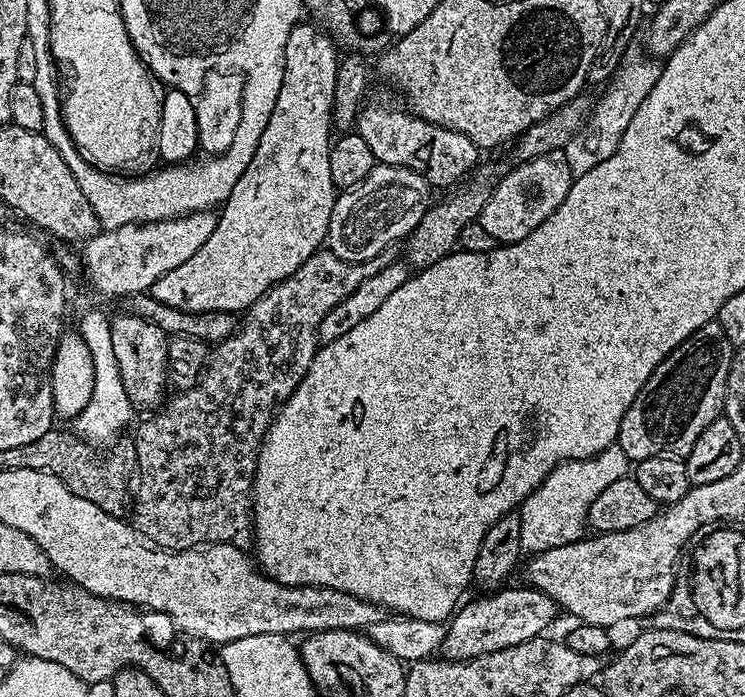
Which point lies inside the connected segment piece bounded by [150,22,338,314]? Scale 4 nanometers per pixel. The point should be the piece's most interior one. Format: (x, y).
(278, 214)

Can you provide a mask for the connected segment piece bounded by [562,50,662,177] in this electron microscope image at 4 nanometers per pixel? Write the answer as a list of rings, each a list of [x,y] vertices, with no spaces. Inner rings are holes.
[[[629,51],[620,61],[620,68],[608,81],[604,92],[592,106],[592,112],[584,123],[584,129],[574,138],[570,138],[568,145],[563,148],[564,157],[570,166],[573,177],[586,174],[586,170],[594,170],[598,162],[606,162],[614,150],[618,150],[618,142],[622,142],[622,134],[626,134],[626,126],[630,126],[630,118],[638,111],[638,106],[646,99],[646,94],[654,90],[654,82],[658,82],[662,67],[659,59],[645,54],[643,51]]]

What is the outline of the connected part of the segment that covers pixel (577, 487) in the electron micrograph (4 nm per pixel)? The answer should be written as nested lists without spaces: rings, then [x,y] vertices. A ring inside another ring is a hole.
[[[617,443],[610,445],[606,450],[602,450],[597,456],[591,456],[585,460],[568,460],[565,464],[557,466],[557,468],[524,499],[523,504],[521,504],[518,509],[520,525],[522,526],[521,553],[535,554],[537,552],[545,552],[554,546],[566,546],[581,539],[586,532],[588,511],[590,510],[590,504],[594,502],[594,498],[598,498],[598,494],[602,494],[602,490],[606,490],[606,486],[610,486],[610,482],[618,482],[618,478],[629,475],[629,472],[630,462]]]

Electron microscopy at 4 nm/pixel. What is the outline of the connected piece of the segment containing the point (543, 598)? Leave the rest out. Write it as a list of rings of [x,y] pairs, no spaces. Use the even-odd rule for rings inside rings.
[[[505,586],[491,594],[481,595],[484,596],[481,600],[465,603],[451,617],[440,647],[443,659],[473,660],[475,656],[494,654],[494,650],[506,650],[506,646],[518,646],[518,642],[532,640],[549,631],[547,628],[556,620],[558,605],[537,588],[512,587]]]

